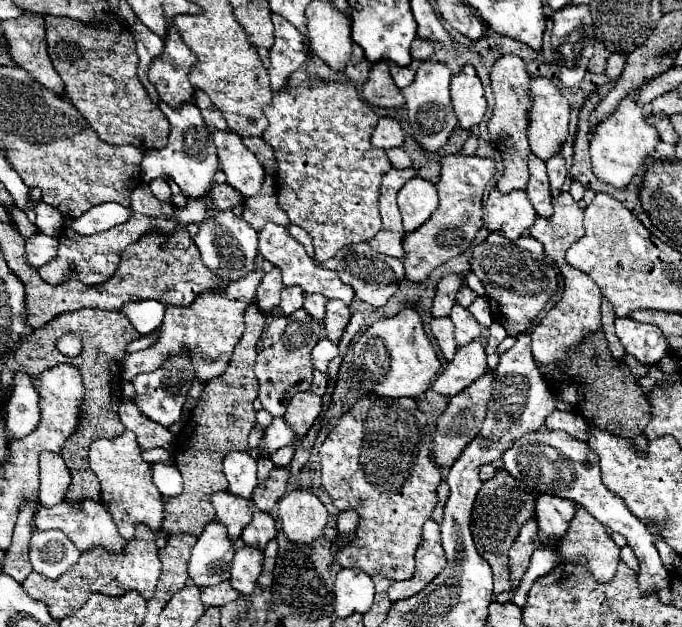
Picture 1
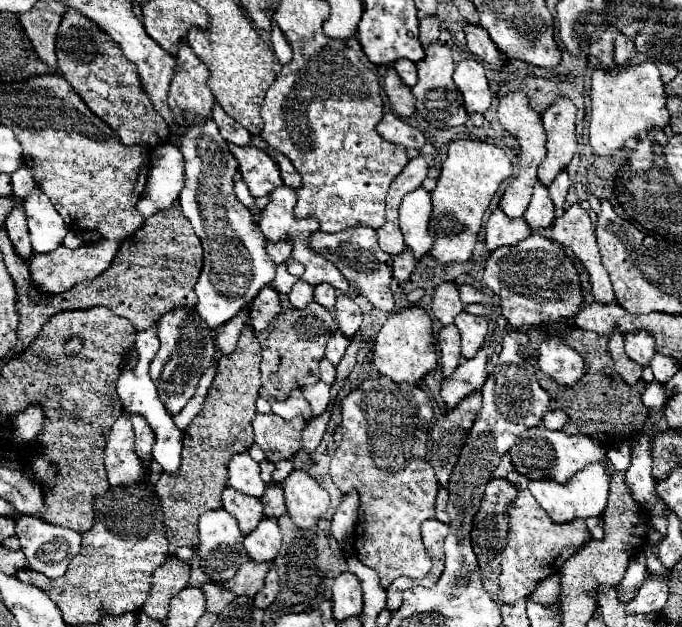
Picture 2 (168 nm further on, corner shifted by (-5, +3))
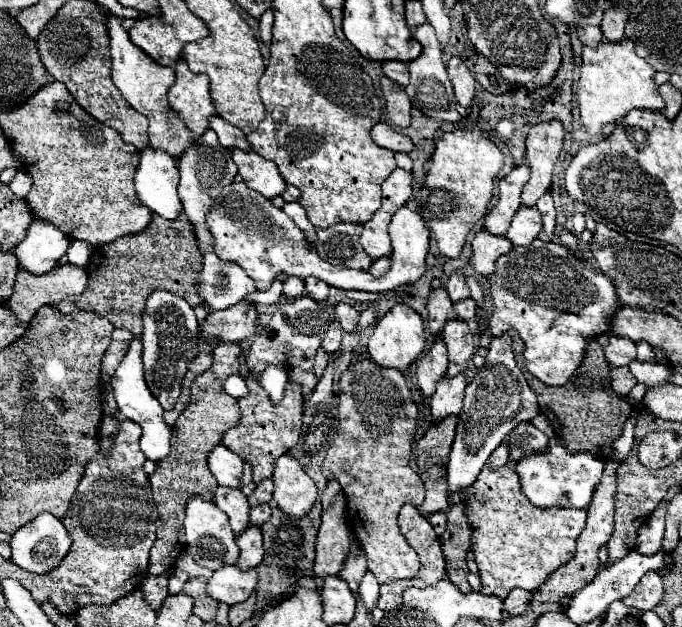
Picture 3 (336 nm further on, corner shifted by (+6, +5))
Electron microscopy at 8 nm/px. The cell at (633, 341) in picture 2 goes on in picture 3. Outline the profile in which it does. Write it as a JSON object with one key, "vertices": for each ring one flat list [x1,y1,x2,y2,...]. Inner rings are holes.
{"vertices":[[608,336,604,344,604,358,610,366,628,366,636,358,636,344,630,338]]}

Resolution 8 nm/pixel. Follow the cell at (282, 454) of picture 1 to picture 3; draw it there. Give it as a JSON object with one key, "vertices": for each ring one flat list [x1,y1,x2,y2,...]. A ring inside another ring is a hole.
{"vertices":[[262,480,256,490,252,492,252,496,248,496,250,506,258,506,258,504,270,504,272,502,272,480]]}

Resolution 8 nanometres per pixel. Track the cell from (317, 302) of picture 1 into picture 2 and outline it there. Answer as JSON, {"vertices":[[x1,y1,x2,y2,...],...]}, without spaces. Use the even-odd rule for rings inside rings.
{"vertices":[[327,284,315,286,315,302,319,302,323,308,327,308,327,310,333,308,335,298,337,298,337,290,333,286,327,286]]}

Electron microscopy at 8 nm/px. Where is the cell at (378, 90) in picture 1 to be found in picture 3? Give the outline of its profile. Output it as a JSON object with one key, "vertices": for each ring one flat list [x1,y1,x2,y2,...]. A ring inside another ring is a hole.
{"vertices":[[382,76,380,78,380,86,384,92,384,100,386,100,386,110,388,110,388,118,392,120,392,124,406,128,410,126,410,100,404,92,404,88,396,82,392,82,390,78]]}

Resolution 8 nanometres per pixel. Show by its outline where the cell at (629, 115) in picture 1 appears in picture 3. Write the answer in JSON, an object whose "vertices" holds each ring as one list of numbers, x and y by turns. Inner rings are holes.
{"vertices":[[624,40,618,44,602,42,596,48,584,46,578,80,578,102,582,124,586,126,586,130,592,136,598,136,604,124,624,118,624,114,628,114,632,108,648,108,660,112,666,104,658,94,654,74,656,70,636,54,632,40]]}

